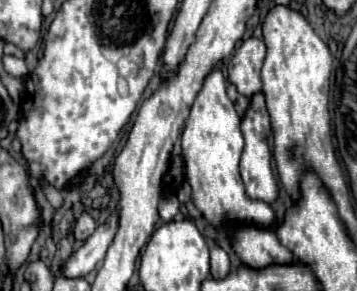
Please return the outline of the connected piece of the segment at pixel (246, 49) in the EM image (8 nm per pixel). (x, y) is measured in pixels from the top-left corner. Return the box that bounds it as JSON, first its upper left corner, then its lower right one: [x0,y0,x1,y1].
[229,36,265,98]

